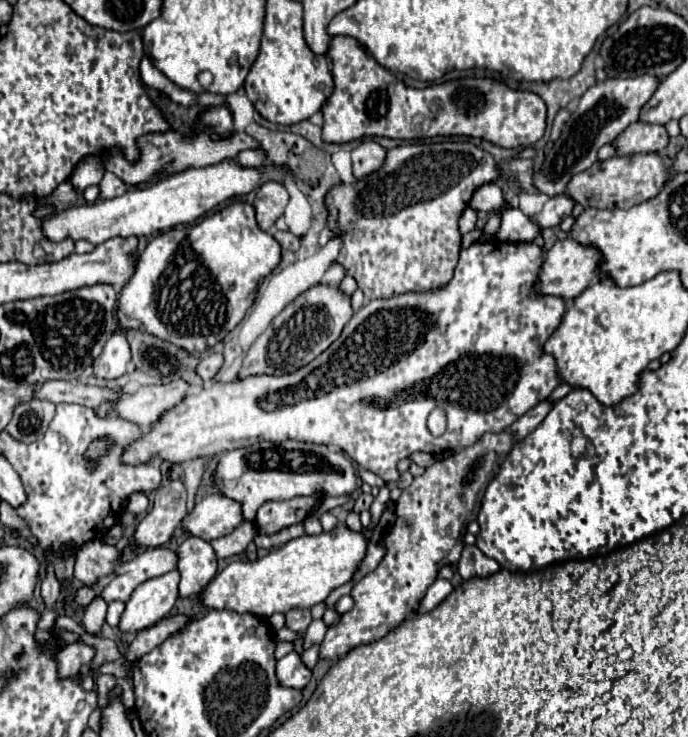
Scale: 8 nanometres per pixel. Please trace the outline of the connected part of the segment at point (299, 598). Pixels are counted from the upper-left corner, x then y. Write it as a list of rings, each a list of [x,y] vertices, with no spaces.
[[[345,524],[335,526],[331,532],[321,532],[317,536],[299,536],[285,546],[271,550],[267,556],[255,560],[255,562],[231,562],[225,570],[221,570],[203,590],[203,604],[215,610],[235,610],[239,614],[249,612],[261,618],[269,618],[275,612],[289,612],[291,608],[313,608],[315,604],[323,602],[331,590],[347,584],[353,580],[357,566],[367,556],[367,536],[363,532],[353,532]]]

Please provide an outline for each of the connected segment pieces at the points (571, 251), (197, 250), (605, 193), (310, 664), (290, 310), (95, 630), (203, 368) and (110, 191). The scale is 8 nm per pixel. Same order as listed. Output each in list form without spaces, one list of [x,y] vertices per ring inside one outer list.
[[[571,238],[559,240],[545,252],[541,274],[539,274],[539,280],[535,284],[535,292],[537,294],[551,294],[551,296],[557,296],[563,300],[577,298],[593,282],[599,262],[601,262],[601,256],[595,248],[581,246]]]
[[[233,202],[223,210],[207,216],[203,222],[161,232],[147,244],[137,260],[135,274],[121,290],[117,318],[122,331],[114,332],[107,340],[101,356],[93,360],[93,374],[97,378],[113,380],[121,378],[127,372],[127,366],[131,362],[131,349],[125,337],[127,328],[169,340],[171,344],[177,344],[187,352],[205,352],[213,348],[243,320],[245,312],[255,302],[253,294],[257,294],[259,282],[279,264],[279,260],[281,246],[269,232],[263,232],[257,226],[255,206],[249,202]]]
[[[633,154],[633,156],[613,156],[605,162],[595,162],[589,170],[575,174],[567,188],[565,196],[569,196],[573,202],[581,204],[583,208],[595,206],[595,208],[631,208],[635,204],[641,204],[661,190],[661,184],[669,178],[667,168],[671,164],[671,158],[659,156],[659,154]]]
[[[319,645],[304,650],[301,659],[309,669],[312,669],[319,660]]]
[[[323,284],[309,288],[297,296],[293,304],[287,304],[285,310],[271,322],[271,326],[255,340],[243,358],[239,378],[243,380],[255,374],[287,374],[307,366],[339,338],[351,316],[353,310],[349,306],[349,298],[341,296],[337,288]]]
[[[95,598],[93,604],[89,604],[89,608],[87,608],[85,616],[83,616],[83,624],[81,624],[81,626],[83,626],[89,634],[93,634],[93,636],[101,634],[101,626],[103,626],[103,622],[105,622],[105,610],[107,610],[105,600]]]
[[[205,354],[197,366],[197,374],[205,380],[205,382],[211,382],[213,376],[217,374],[217,370],[223,366],[223,356],[221,354]]]
[[[105,172],[99,188],[101,188],[101,198],[113,198],[113,196],[121,196],[121,192],[131,190],[133,186],[123,184],[113,172]]]

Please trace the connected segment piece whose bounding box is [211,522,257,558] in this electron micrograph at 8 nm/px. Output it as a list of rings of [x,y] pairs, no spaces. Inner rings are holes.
[[[241,522],[231,534],[215,538],[211,542],[211,546],[219,558],[229,558],[229,556],[243,552],[255,534],[257,534],[257,530],[255,530],[253,522]]]

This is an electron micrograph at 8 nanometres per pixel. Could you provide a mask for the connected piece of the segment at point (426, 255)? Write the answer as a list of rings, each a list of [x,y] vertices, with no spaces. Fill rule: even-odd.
[[[471,142],[405,144],[387,150],[387,158],[379,170],[355,180],[355,184],[339,182],[325,196],[325,206],[329,210],[327,226],[333,236],[341,238],[337,262],[345,268],[347,276],[357,280],[367,300],[391,298],[407,292],[429,292],[447,286],[461,250],[457,220],[467,208],[473,192],[481,184],[495,182],[501,176],[495,158]]]

